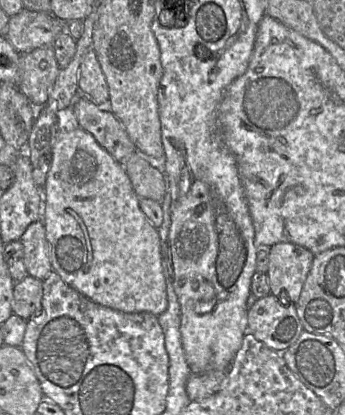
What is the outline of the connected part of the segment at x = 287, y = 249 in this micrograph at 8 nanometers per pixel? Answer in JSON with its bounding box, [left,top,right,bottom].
[267,242,314,304]

